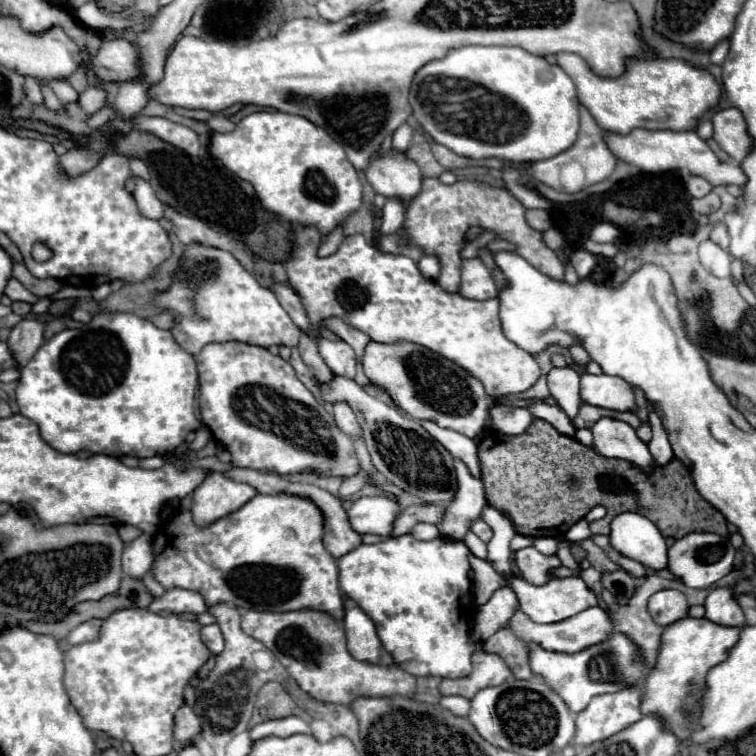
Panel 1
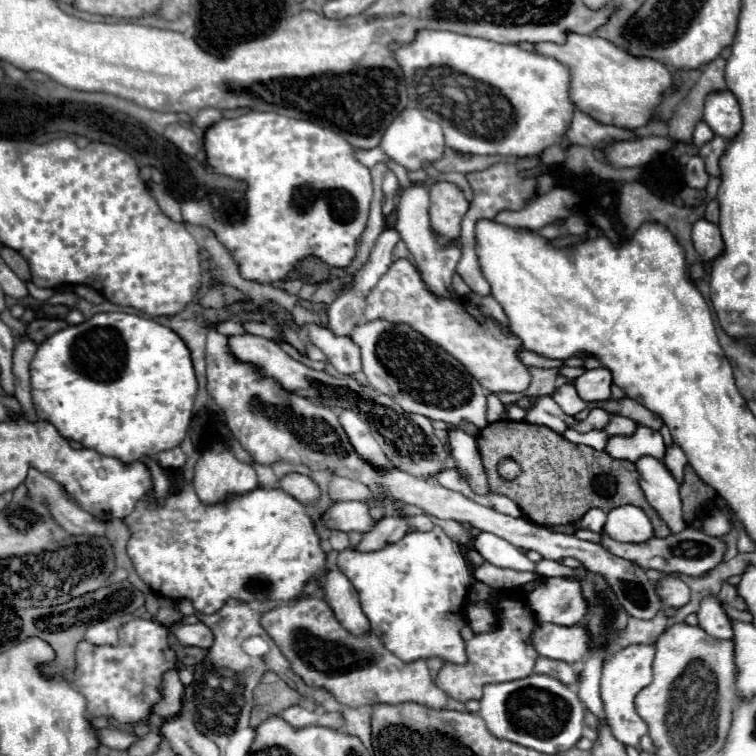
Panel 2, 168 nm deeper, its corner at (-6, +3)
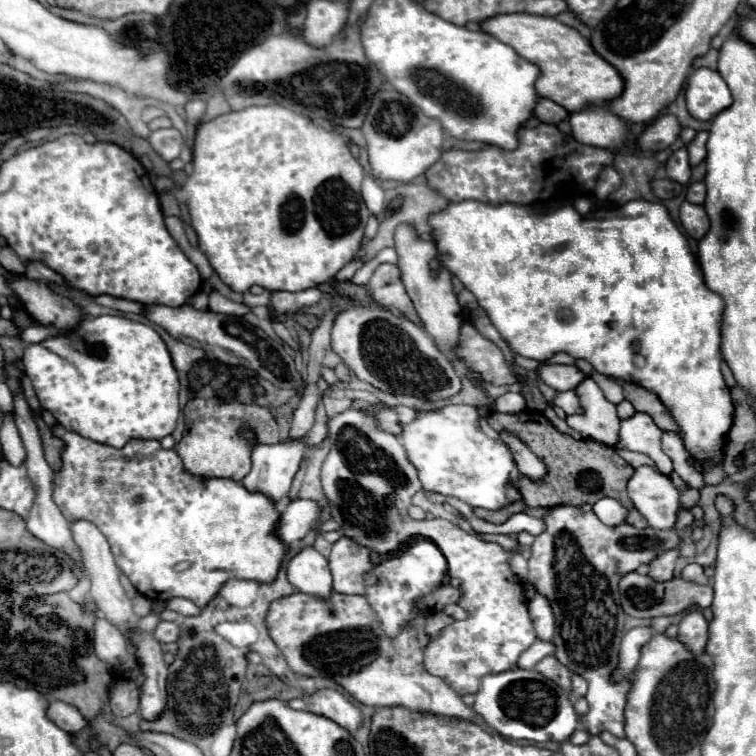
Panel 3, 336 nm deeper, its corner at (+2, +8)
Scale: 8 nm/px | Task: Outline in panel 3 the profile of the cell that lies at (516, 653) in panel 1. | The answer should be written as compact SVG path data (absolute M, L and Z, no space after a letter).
M553 655L541 659L535 665L535 671L539 671L541 675L545 675L547 679L551 679L553 683L561 685L561 689L565 689L567 693L571 691L571 673L569 669L565 669L565 665L561 665Z

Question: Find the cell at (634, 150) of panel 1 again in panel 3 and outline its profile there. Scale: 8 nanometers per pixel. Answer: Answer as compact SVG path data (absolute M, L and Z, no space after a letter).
M545 99L537 101L533 115L543 123L553 123L553 125L557 125L559 121L569 117L569 113L565 109L561 109L561 105L553 105L553 101L545 101Z

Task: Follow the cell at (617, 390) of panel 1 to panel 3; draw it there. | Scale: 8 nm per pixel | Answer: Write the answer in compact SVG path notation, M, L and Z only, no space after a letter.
M541 363L541 367L537 367L535 373L545 385L553 387L555 391L575 389L585 379L585 375L577 367L555 365L555 363Z

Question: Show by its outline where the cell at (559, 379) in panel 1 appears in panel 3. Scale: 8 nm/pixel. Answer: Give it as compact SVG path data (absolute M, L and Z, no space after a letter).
M563 391L563 393L557 393L553 403L555 403L557 407L561 407L567 415L583 413L583 409L581 409L581 405L579 405L579 397L575 395L575 391Z

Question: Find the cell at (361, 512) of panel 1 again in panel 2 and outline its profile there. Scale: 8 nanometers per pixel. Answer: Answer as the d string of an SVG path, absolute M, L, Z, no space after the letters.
M335 502L323 516L325 526L343 532L369 532L375 522L371 518L371 506L367 502Z

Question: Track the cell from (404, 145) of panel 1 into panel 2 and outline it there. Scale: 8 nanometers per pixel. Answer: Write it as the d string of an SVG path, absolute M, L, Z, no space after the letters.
M407 108L393 120L389 130L385 130L385 138L381 140L381 148L389 154L389 158L393 162L405 166L407 170L417 170L423 166L423 162L435 162L443 156L443 150L445 150L443 130L437 122L429 122L421 114L421 110Z

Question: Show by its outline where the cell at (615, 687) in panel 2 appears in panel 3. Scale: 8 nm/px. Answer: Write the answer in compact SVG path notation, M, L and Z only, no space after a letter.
M635 627L629 633L625 633L621 641L621 651L619 651L619 667L613 673L613 679L627 679L633 669L639 663L641 657L641 647L653 639L655 631L651 627Z

